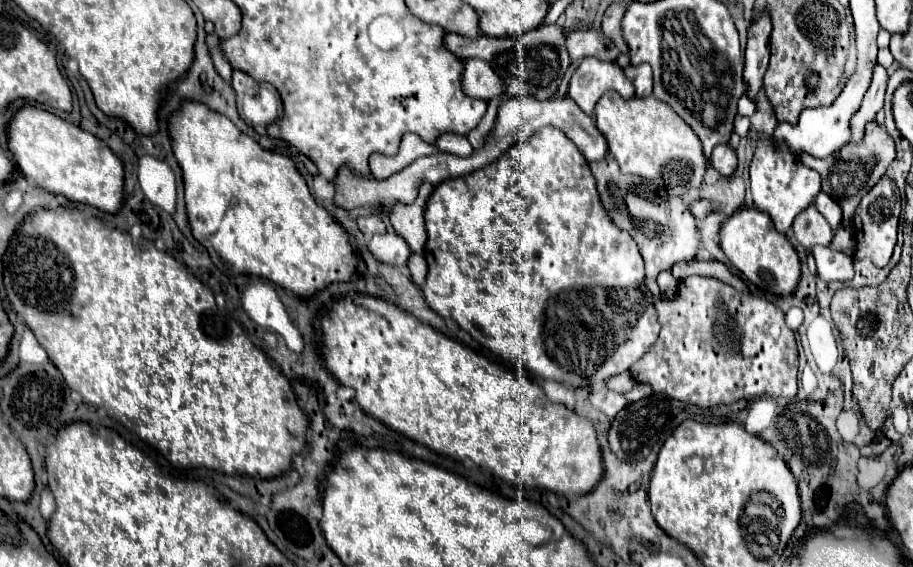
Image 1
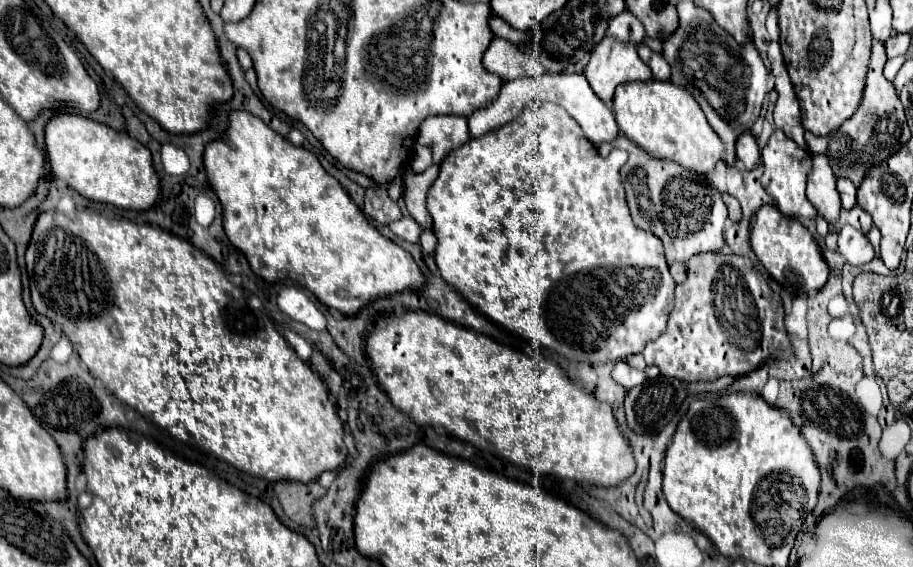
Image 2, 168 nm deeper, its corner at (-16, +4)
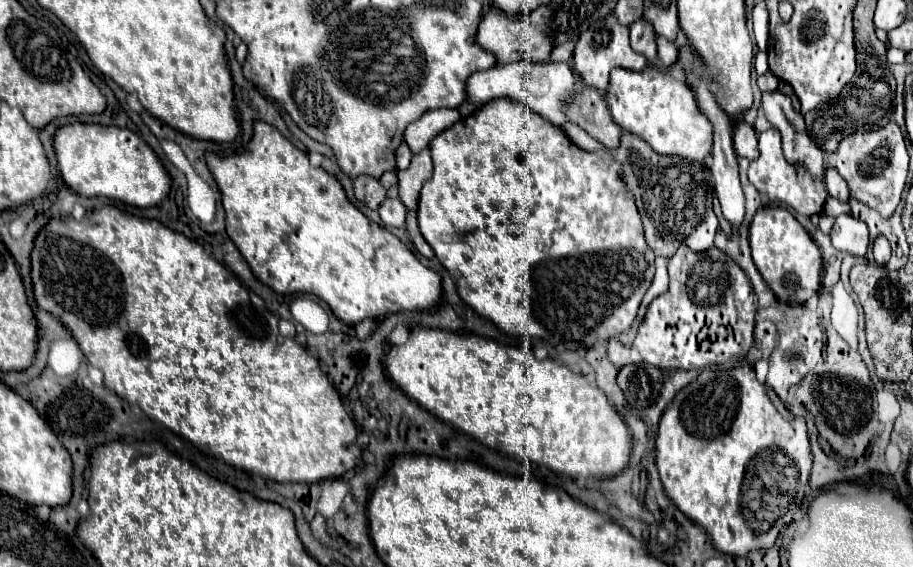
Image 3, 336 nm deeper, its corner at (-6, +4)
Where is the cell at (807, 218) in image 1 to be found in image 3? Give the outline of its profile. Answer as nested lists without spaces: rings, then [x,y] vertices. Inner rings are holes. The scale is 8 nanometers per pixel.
[[[778,90],[764,92],[762,106],[764,106],[768,122],[774,128],[778,128],[782,134],[782,148],[784,148],[786,160],[790,164],[806,166],[816,178],[824,178],[824,166],[822,166],[824,152],[808,136],[804,118],[800,112],[792,108],[790,98]]]

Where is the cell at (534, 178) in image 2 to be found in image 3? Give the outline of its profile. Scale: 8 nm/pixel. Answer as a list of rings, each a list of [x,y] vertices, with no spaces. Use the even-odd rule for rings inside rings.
[[[504,98],[488,102],[474,114],[458,120],[454,126],[438,134],[430,142],[430,154],[432,154],[432,176],[430,180],[426,180],[420,192],[418,224],[426,242],[430,242],[430,246],[434,248],[436,258],[454,278],[460,298],[468,306],[472,306],[480,316],[492,320],[498,328],[502,328],[508,334],[542,338],[552,346],[556,346],[558,350],[590,348],[596,342],[618,336],[620,332],[632,326],[640,300],[654,278],[654,252],[646,244],[642,220],[634,206],[634,196],[630,194],[630,190],[622,180],[622,164],[618,164],[618,160],[608,150],[586,152],[578,148],[564,134],[562,128],[530,112],[524,104]]]

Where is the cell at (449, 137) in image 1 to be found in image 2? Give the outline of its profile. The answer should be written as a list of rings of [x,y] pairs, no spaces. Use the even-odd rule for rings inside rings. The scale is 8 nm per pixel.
[[[430,116],[422,122],[418,130],[420,144],[434,144],[434,158],[442,162],[444,154],[468,142],[468,122],[462,116]]]

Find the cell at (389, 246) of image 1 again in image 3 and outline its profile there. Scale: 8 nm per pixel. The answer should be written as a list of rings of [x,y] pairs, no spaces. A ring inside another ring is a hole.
[[[384,198],[382,206],[378,208],[380,218],[384,226],[394,226],[394,228],[404,228],[406,222],[406,206],[402,206],[400,198]]]

